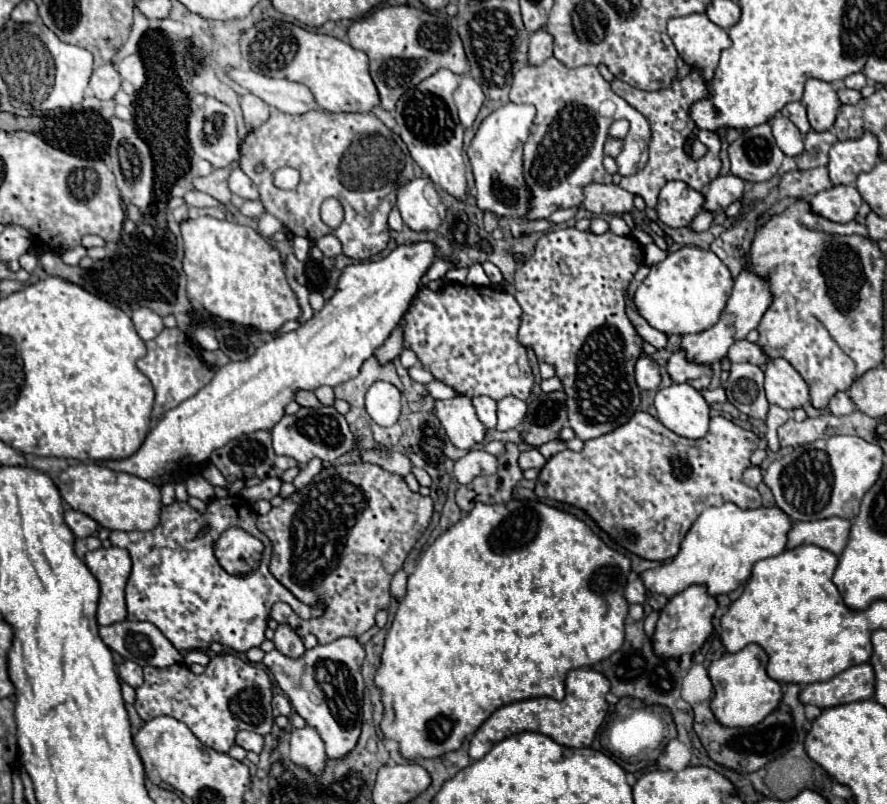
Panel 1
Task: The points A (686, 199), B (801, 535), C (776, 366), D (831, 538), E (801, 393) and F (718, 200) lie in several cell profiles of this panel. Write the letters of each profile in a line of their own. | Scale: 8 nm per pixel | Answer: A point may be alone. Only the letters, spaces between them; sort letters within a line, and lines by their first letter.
A
B D
C E
F

